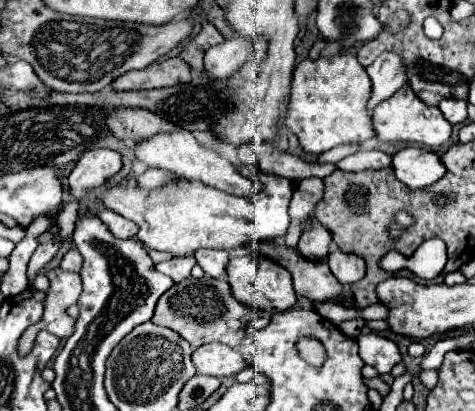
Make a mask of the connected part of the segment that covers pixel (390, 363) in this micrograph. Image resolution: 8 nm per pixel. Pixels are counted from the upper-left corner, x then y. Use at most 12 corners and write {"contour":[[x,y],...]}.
{"contour":[[358,335],[362,361],[380,375],[402,361],[396,343]]}

